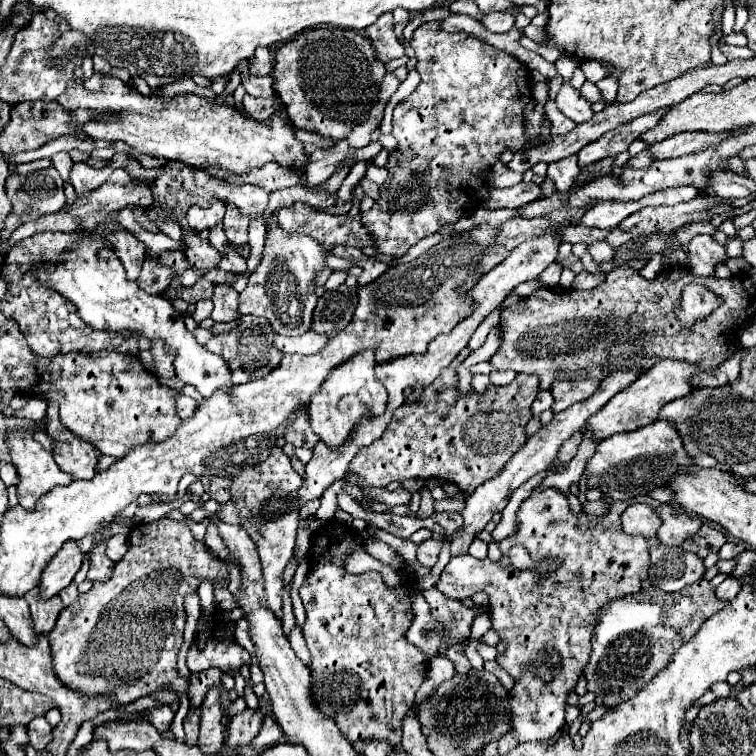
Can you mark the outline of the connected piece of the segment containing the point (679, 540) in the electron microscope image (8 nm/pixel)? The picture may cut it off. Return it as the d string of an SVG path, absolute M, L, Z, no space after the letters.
M675 504L659 506L659 518L663 524L657 536L667 546L681 546L689 536L699 532L703 524L699 518L685 514L681 508L675 508Z

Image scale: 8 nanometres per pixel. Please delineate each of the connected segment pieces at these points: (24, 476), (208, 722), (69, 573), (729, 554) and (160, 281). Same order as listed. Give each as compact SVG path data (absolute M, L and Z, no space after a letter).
M17 428L17 432L9 432L9 454L13 458L13 464L19 472L19 486L17 486L17 494L19 494L19 504L23 508L33 508L33 504L47 494L51 488L55 488L55 482L71 482L73 478L65 472L59 470L59 466L53 460L53 454L49 450L45 450L37 440L33 440L33 428Z
M213 686L201 706L201 726L197 746L205 754L219 754L223 748L223 706L219 702L221 686Z
M75 542L65 544L65 548L61 548L61 552L57 552L53 560L49 560L49 568L45 568L43 572L39 580L39 596L47 600L57 596L63 588L67 588L75 578L77 570L81 568L81 562L83 552L77 548L77 544Z
M727 542L727 544L719 550L719 558L721 558L721 560L731 560L731 558L739 556L743 550L745 550L745 544L741 544L741 542Z
M157 256L155 260L145 260L145 266L139 274L139 286L149 292L149 294L163 294L169 286L169 282L173 280L173 270L159 266Z

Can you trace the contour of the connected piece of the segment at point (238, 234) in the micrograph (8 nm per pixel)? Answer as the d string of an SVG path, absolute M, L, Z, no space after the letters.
M226 204L227 212L223 218L223 228L225 228L225 236L229 242L233 242L235 246L243 246L247 244L247 226L249 226L249 218L243 216L241 212L237 212L237 208Z

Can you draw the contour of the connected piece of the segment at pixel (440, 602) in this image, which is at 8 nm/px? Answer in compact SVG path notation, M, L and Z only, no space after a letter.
M433 588L429 592L423 592L423 596L431 606L433 620L443 626L443 644L439 646L441 654L445 654L449 646L467 640L469 634L471 634L473 618L486 612L485 606L482 608L467 608L463 602L447 600L447 596L443 596L437 588Z

